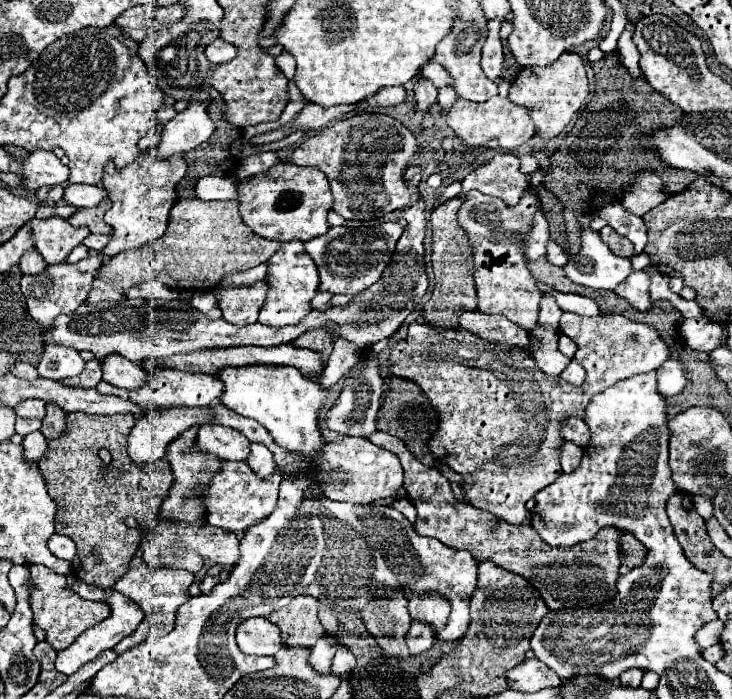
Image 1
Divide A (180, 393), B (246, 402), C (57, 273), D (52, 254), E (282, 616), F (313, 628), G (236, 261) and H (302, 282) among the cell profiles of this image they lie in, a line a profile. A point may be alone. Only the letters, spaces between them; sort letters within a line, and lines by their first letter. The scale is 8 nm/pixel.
A
B
C
D
E F
G
H

